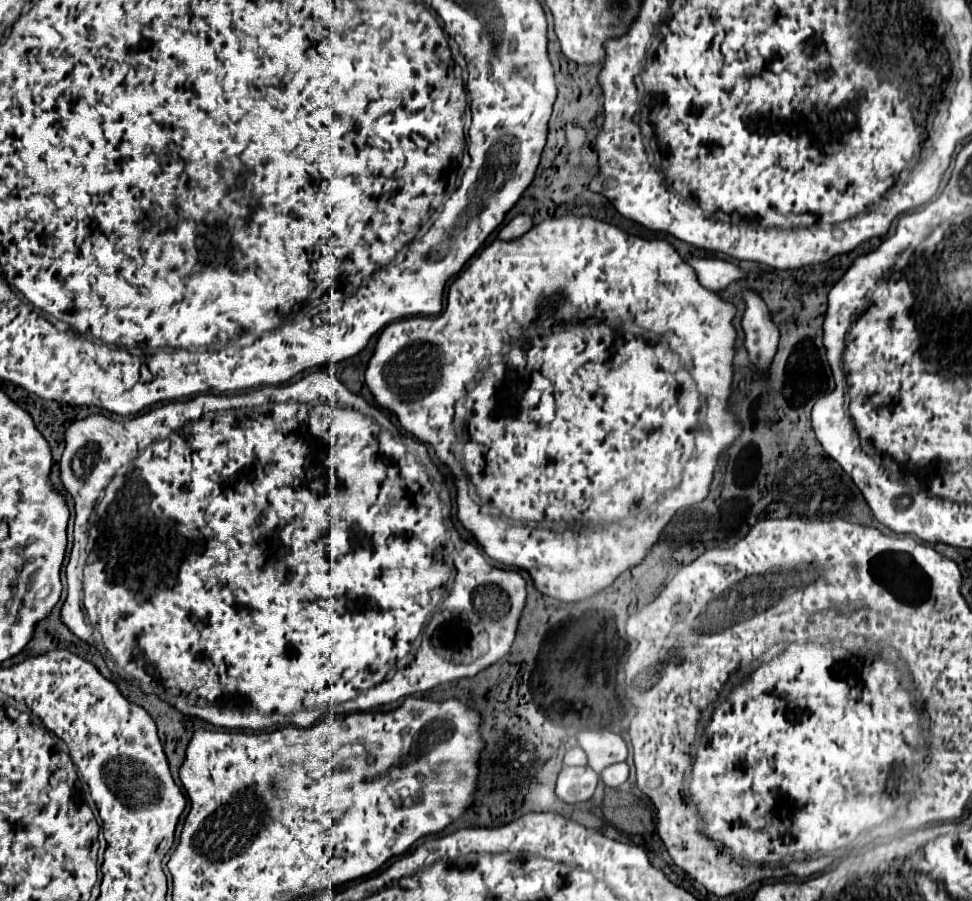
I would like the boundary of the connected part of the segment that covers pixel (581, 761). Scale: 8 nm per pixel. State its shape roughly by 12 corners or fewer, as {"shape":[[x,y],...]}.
{"shape":[[572,748],[564,764],[586,766],[588,758],[582,748]]}

